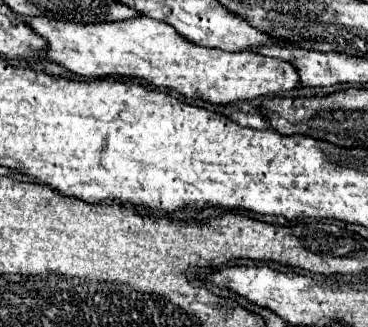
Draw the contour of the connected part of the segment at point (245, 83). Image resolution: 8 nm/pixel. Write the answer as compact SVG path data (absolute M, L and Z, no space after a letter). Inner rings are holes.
M138 16L130 22L58 22L54 18L22 18L46 40L46 58L72 74L86 78L124 78L132 76L150 86L170 88L188 98L202 98L212 104L254 100L258 96L278 96L298 86L298 72L288 62L260 56L250 50L224 52L202 48L178 36L164 22Z

